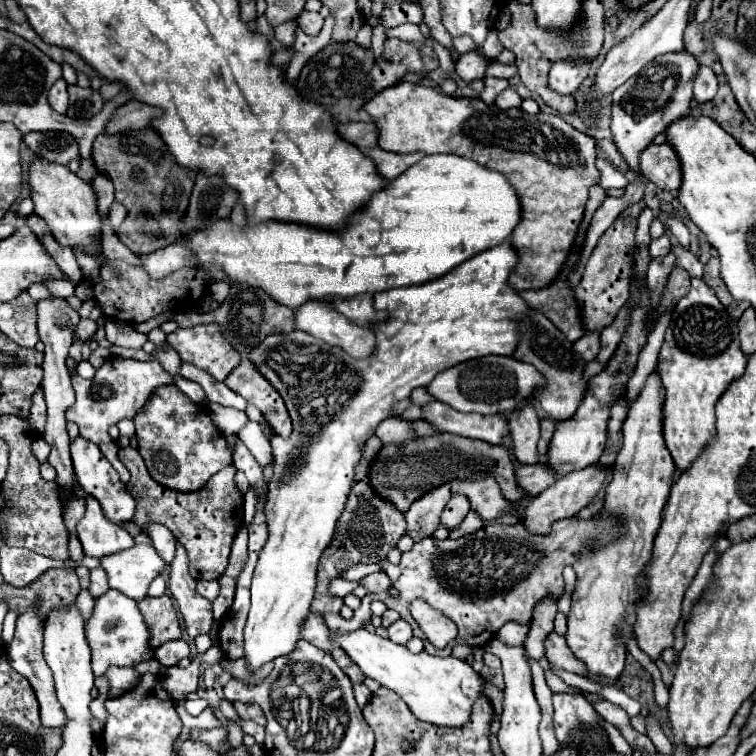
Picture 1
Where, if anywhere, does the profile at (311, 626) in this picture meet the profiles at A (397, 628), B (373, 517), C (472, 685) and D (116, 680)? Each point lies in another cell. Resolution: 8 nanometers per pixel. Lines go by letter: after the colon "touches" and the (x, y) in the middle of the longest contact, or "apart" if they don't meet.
A: apart
B: touches (316, 612)
C: touches (329, 641)
D: apart

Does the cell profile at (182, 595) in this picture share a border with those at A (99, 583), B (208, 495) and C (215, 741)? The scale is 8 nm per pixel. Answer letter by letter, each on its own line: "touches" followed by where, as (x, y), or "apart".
A: apart
B: touches (187, 559)
C: apart

